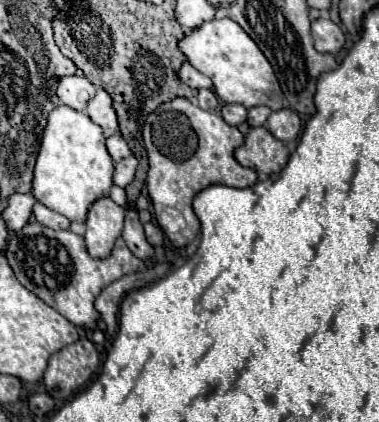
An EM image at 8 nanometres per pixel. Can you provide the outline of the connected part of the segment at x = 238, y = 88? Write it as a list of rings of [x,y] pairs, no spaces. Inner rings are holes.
[[[212,19],[200,29],[190,31],[180,41],[180,51],[200,73],[212,79],[214,93],[224,103],[240,103],[246,109],[266,105],[272,111],[280,111],[284,107],[284,95],[272,65],[250,35],[238,23],[232,23],[232,19]]]

